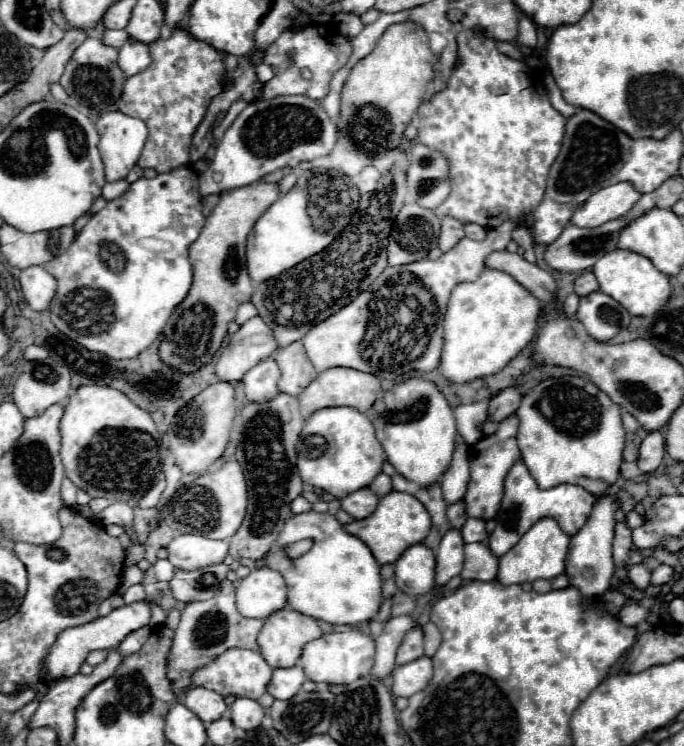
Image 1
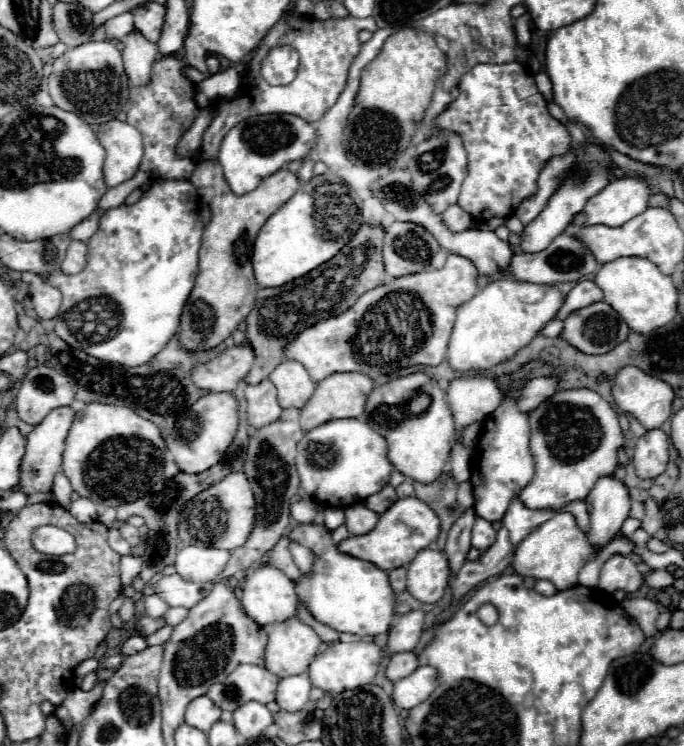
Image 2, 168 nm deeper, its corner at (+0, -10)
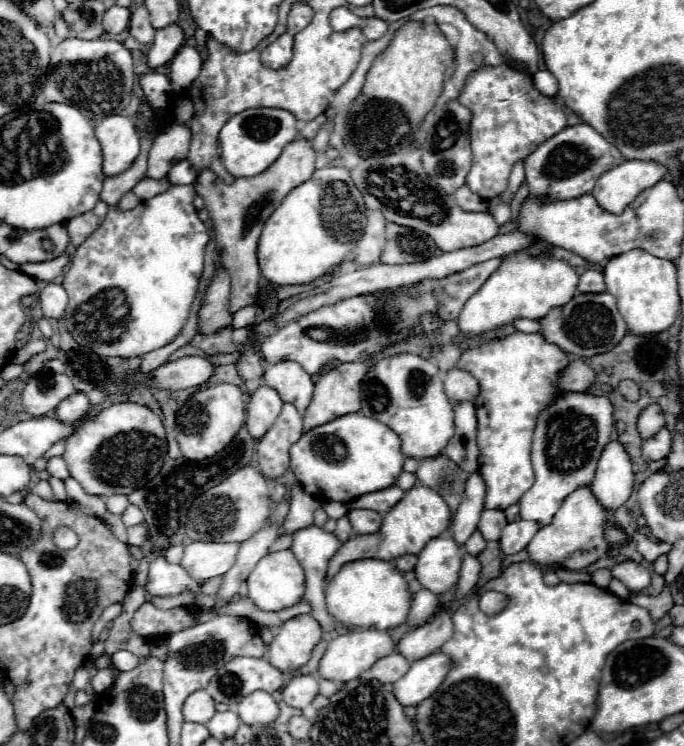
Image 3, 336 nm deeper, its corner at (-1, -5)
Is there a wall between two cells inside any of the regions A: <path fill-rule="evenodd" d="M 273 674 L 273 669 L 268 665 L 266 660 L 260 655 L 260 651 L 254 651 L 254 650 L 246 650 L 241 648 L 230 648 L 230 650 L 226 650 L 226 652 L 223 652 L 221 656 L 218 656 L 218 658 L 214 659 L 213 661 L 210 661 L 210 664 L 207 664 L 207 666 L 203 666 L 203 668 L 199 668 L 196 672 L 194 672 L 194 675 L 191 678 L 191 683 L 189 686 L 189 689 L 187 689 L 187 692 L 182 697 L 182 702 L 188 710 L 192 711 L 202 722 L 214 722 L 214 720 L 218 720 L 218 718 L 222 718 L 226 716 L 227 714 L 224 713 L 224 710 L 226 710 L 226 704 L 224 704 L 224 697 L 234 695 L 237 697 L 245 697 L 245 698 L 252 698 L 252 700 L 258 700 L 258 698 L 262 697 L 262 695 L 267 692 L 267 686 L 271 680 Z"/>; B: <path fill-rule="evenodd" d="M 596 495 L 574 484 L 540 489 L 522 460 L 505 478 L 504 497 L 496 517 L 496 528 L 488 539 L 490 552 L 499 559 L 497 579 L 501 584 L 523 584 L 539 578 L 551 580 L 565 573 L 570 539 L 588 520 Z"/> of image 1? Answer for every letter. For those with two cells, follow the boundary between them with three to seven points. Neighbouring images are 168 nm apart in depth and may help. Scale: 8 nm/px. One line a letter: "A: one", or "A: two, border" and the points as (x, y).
A: two, border (189, 688), (195, 685), (202, 685), (216, 691), (223, 697)
B: two, border (571, 536), (552, 517), (542, 517), (498, 558)

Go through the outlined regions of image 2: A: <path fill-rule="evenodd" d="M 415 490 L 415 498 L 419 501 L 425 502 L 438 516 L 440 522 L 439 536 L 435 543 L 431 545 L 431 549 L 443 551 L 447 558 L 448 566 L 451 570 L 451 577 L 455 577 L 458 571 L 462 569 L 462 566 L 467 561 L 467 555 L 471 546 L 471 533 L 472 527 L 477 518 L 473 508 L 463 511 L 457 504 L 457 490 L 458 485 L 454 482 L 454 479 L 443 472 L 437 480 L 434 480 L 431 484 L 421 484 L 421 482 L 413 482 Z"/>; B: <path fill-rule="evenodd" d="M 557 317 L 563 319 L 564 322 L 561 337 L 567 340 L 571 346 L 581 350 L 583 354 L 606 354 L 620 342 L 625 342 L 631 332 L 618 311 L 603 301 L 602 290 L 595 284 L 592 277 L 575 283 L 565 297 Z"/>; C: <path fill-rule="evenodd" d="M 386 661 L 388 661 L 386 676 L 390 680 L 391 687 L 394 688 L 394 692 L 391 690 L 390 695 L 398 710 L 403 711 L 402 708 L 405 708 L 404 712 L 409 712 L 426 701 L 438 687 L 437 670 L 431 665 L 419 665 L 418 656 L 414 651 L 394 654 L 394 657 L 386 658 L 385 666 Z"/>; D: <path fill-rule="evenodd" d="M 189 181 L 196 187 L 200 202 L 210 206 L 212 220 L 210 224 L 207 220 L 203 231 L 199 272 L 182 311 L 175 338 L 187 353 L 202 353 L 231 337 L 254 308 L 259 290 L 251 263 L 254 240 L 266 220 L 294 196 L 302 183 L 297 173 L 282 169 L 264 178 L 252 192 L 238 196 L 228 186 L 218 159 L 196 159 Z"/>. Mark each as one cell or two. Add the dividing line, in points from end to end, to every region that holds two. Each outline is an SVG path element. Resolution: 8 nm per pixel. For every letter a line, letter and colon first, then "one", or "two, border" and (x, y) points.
A: two, border (463, 511), (446, 534), (443, 550)
B: two, border (602, 301), (595, 301), (576, 309), (563, 319)
C: two, border (419, 667), (416, 667), (409, 674), (391, 684)
D: one

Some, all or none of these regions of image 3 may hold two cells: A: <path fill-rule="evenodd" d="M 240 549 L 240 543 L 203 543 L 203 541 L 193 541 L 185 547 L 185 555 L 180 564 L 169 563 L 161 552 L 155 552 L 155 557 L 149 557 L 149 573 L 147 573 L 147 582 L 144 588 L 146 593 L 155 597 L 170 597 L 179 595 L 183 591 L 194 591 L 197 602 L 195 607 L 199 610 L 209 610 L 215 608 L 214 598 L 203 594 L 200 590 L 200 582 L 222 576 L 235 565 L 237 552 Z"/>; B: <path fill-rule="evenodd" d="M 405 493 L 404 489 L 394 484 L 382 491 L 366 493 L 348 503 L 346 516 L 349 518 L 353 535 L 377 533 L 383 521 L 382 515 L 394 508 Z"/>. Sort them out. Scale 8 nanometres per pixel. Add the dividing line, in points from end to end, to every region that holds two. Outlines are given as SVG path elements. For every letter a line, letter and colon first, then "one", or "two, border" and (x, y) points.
A: two, border (180, 563), (182, 568), (194, 580), (199, 582)
B: two, border (348, 510), (350, 508), (369, 508), (382, 514)

